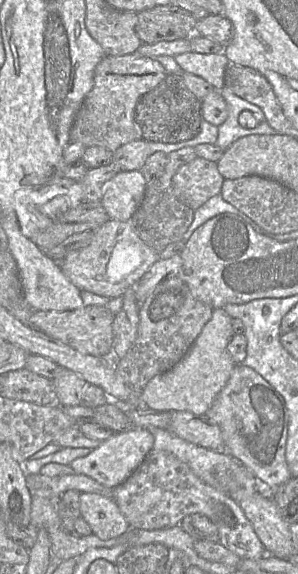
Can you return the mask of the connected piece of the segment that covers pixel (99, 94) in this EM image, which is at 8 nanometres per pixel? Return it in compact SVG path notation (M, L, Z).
M138 52L121 56L105 56L94 71L94 85L75 115L70 141L80 142L85 147L100 146L112 152L132 141L142 138L140 126L135 121L135 107L140 98L153 90L168 75L163 65L155 58L143 56Z

